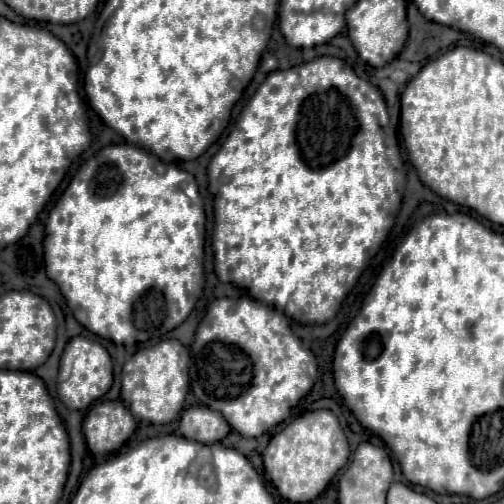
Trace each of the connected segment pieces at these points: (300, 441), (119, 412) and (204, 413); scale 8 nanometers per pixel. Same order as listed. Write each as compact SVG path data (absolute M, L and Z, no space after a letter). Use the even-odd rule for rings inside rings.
M329 409L309 411L273 435L263 451L263 465L281 497L293 503L309 503L329 485L349 459L349 443L339 419ZM307 495L307 497L305 497Z
M101 401L87 413L83 433L93 455L117 451L135 431L135 419L121 401Z
M205 405L189 407L179 423L179 433L191 441L199 443L215 443L221 441L231 427L223 419L221 413L215 413L213 409L207 409Z

